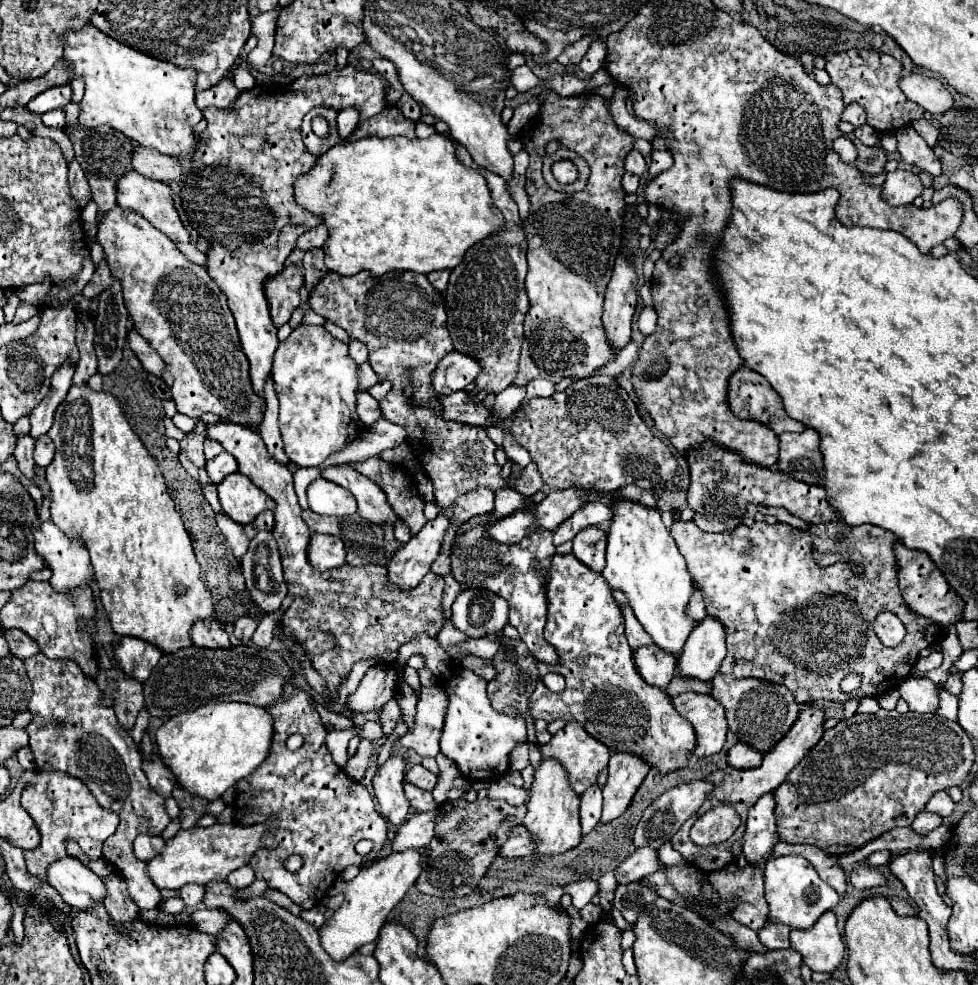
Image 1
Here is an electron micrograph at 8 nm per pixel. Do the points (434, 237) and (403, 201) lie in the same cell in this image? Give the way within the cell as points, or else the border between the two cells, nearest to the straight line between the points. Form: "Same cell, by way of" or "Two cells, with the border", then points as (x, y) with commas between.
Same cell, by way of (415, 216)

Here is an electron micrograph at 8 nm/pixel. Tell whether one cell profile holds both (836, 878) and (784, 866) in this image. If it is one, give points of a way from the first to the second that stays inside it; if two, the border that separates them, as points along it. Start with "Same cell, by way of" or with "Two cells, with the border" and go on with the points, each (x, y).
Two cells, with the border (772, 857), (789, 854), (805, 857), (814, 866), (814, 869), (817, 869), (819, 876), (830, 887), (833, 887), (841, 898)

